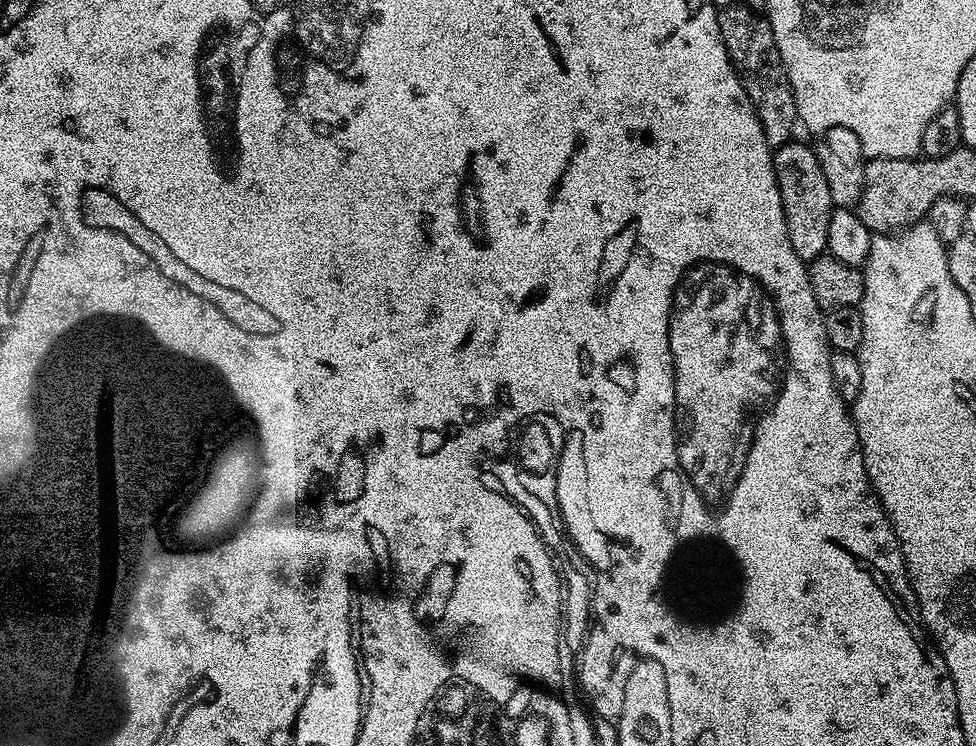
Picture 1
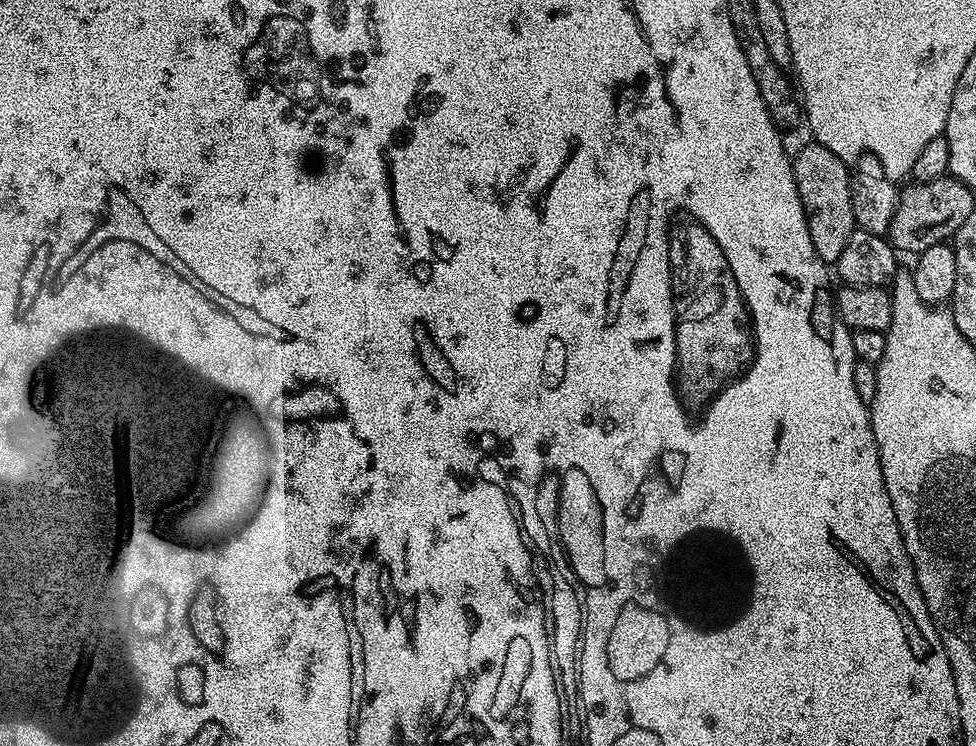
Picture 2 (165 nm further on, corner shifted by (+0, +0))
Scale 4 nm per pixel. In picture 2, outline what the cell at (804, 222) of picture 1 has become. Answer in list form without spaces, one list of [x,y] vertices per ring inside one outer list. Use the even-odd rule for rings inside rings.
[[[815,142],[807,143],[791,157],[792,173],[802,198],[806,226],[810,226],[810,242],[814,242],[818,258],[834,266],[838,258],[842,258],[842,250],[846,242],[850,242],[850,234],[857,231],[852,205],[852,177],[849,165],[838,154],[834,154],[834,150],[826,150],[826,146]]]

